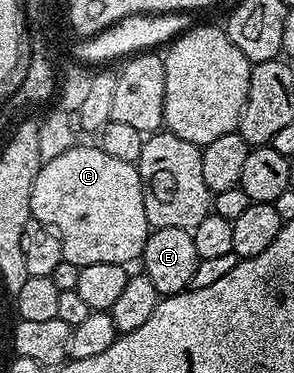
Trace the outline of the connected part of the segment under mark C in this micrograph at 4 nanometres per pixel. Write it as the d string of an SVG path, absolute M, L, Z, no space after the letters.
M92 144L92 146L74 145L66 152L62 152L60 156L54 156L54 160L44 162L41 165L40 171L36 173L36 179L32 185L30 208L32 209L31 217L35 221L55 230L60 235L64 261L78 267L85 266L86 264L118 264L119 266L124 266L129 264L128 262L134 261L135 258L137 261L143 255L144 245L150 233L150 227L146 220L146 208L144 207L144 185L140 179L140 172L136 169L136 164L126 160L117 160L114 156L106 156L106 152L96 144Z

